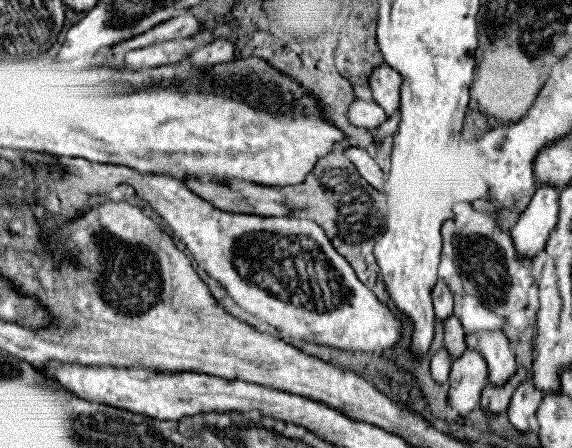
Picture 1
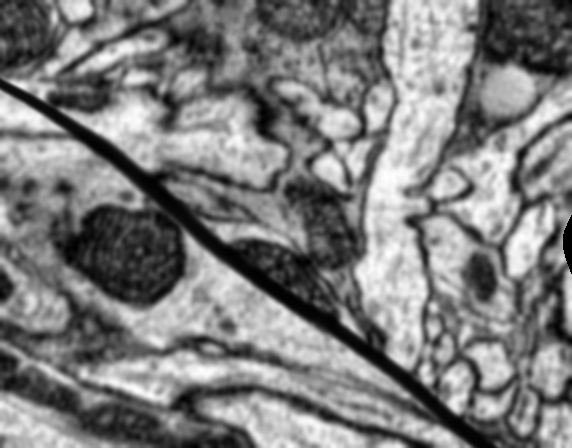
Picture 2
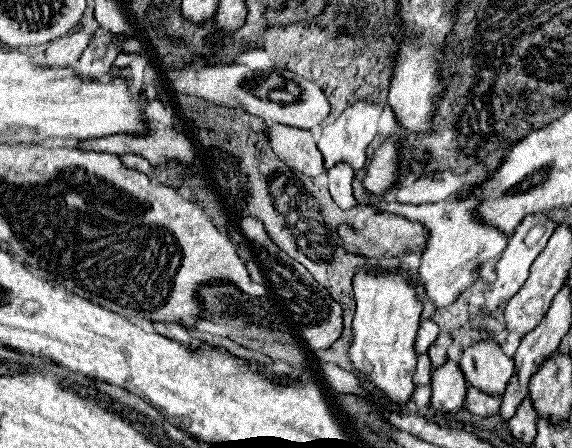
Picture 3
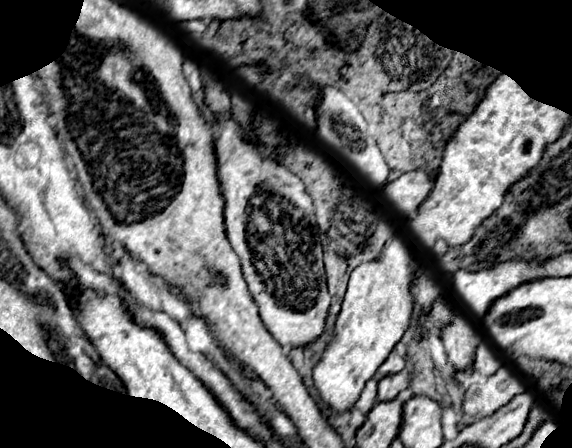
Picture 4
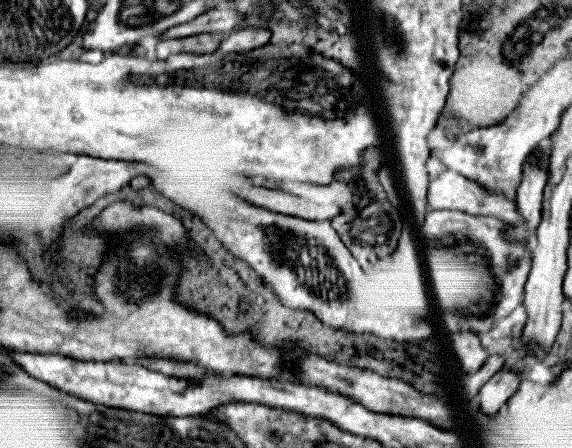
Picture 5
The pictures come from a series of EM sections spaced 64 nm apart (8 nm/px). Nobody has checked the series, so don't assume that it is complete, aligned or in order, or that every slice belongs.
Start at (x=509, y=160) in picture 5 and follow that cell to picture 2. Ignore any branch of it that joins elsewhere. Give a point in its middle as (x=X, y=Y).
(x=490, y=208)

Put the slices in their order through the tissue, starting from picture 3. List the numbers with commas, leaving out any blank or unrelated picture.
3, 4, 2, 1, 5

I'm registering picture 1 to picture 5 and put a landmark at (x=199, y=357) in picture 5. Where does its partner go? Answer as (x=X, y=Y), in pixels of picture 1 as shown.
(x=183, y=363)

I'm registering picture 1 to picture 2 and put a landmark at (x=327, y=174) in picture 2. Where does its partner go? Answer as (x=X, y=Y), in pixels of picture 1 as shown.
(x=351, y=156)

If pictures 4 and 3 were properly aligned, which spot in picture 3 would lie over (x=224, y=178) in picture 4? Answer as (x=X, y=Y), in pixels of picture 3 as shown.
(x=218, y=228)

